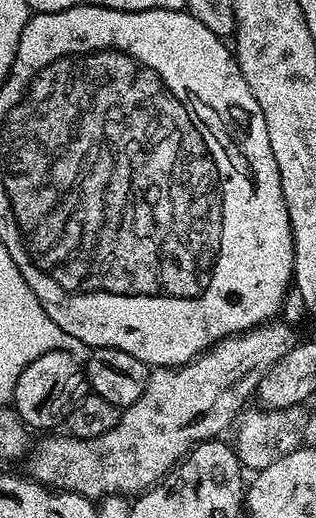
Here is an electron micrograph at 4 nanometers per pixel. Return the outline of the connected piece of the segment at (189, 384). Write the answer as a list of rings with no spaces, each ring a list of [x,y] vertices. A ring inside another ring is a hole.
[[[274,318],[248,332],[225,336],[186,364],[154,368],[144,394],[140,394],[132,406],[121,409],[116,426],[112,426],[108,434],[100,434],[100,438],[91,440],[81,440],[69,434],[43,435],[46,437],[31,447],[24,460],[29,479],[37,480],[48,488],[87,496],[95,502],[104,496],[134,498],[145,493],[146,489],[153,488],[159,480],[163,480],[192,449],[201,446],[205,440],[221,437],[222,431],[239,419],[240,413],[249,405],[246,403],[257,393],[260,378],[264,378],[264,374],[268,374],[268,370],[272,370],[272,366],[284,358],[284,354],[288,354],[288,350],[300,343],[300,336],[294,332],[297,331],[291,325]]]

